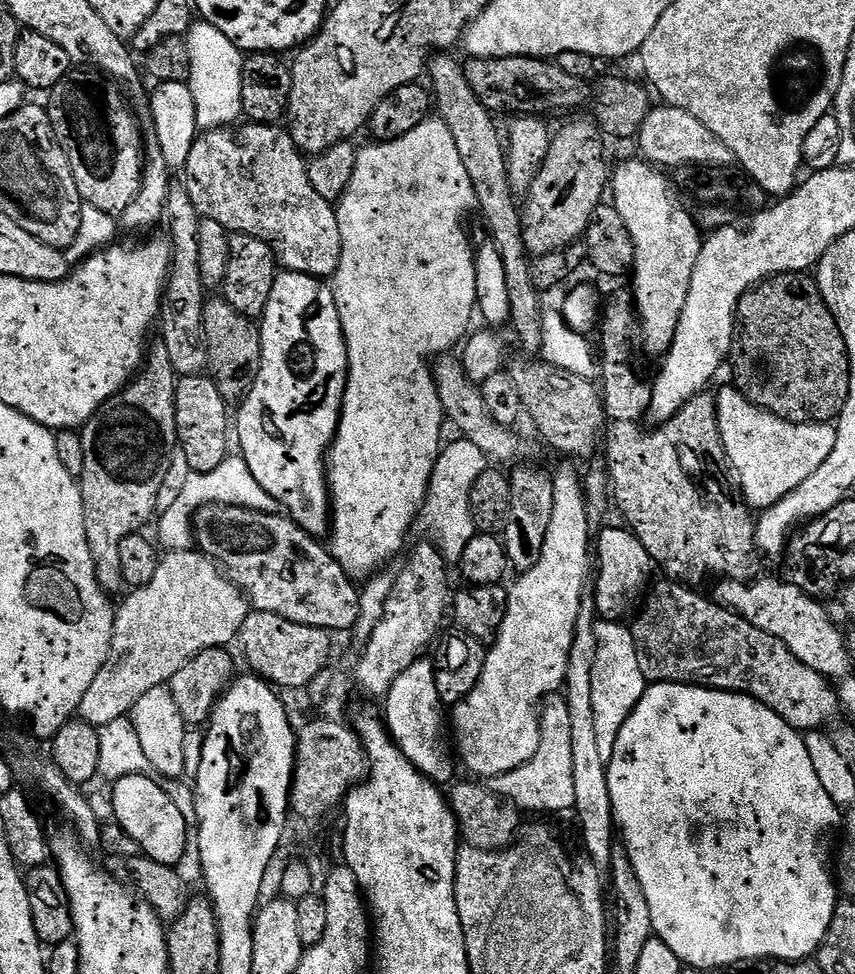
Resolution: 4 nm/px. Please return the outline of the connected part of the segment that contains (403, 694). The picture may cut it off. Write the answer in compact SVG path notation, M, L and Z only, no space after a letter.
M419 658L410 666L406 666L406 670L402 670L402 674L396 676L394 686L388 691L386 697L388 705L385 706L383 715L386 717L388 732L410 763L433 784L448 786L454 780L452 777L454 752L449 741L448 744L444 741L446 708L438 698L438 686L434 682L435 673L433 661L428 658Z

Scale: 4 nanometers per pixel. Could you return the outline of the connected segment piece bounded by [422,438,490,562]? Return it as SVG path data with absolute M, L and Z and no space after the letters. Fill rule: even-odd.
M456 438L453 444L443 445L440 457L432 471L428 483L428 494L424 497L422 520L437 536L439 551L443 552L445 561L458 562L472 537L477 535L476 527L470 514L470 490L474 482L490 466L488 457L474 446L474 442Z

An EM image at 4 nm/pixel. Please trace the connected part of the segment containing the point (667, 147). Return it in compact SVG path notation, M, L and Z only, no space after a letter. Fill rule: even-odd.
M656 106L642 122L642 130L638 137L640 144L639 155L647 160L649 164L655 164L664 170L675 170L681 164L722 164L725 166L733 163L732 151L694 114L686 114L686 110L678 110L671 106Z

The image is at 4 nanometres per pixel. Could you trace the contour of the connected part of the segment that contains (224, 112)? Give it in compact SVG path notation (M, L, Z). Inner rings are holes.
M197 19L188 29L186 37L189 48L189 74L187 86L194 94L196 126L200 130L226 128L244 116L242 106L242 66L246 59L239 46L230 42L218 26Z

